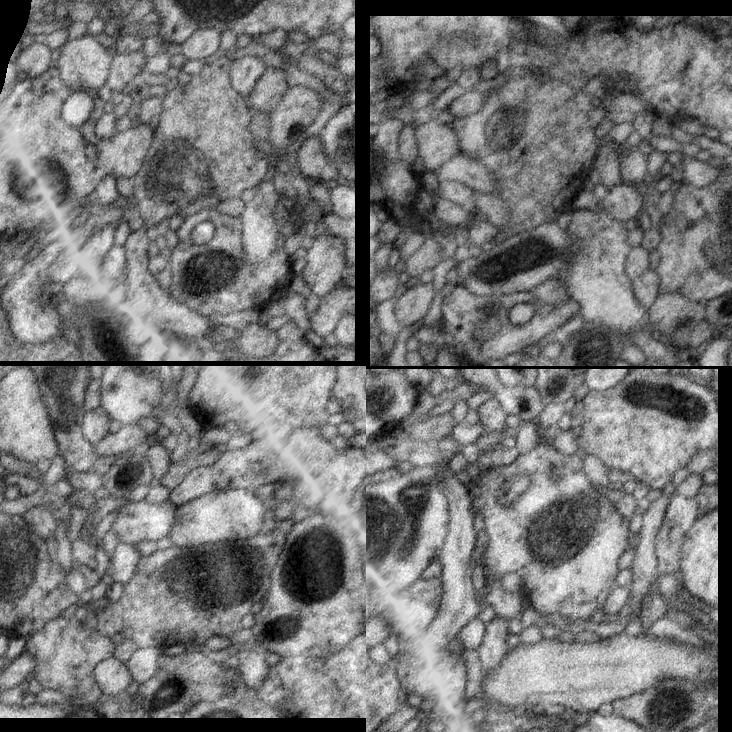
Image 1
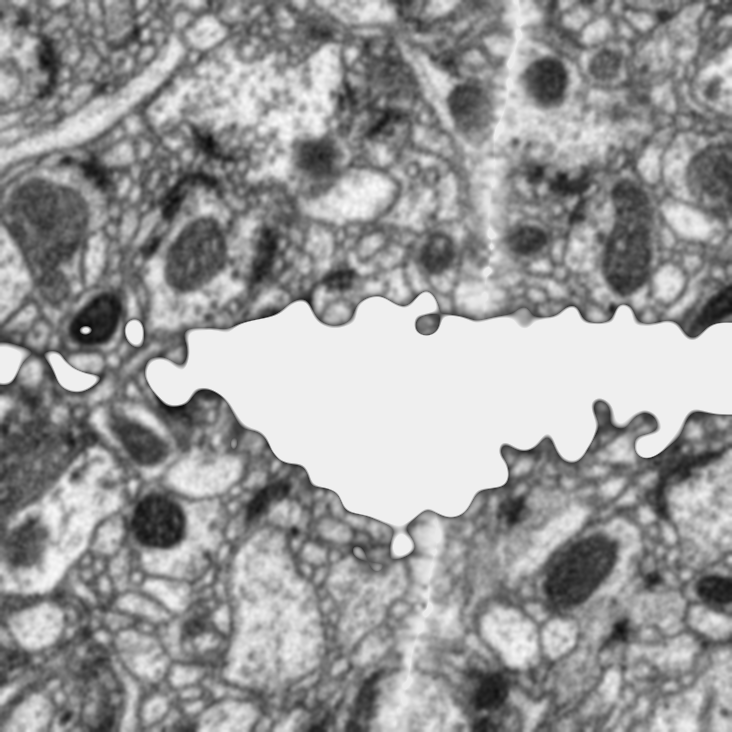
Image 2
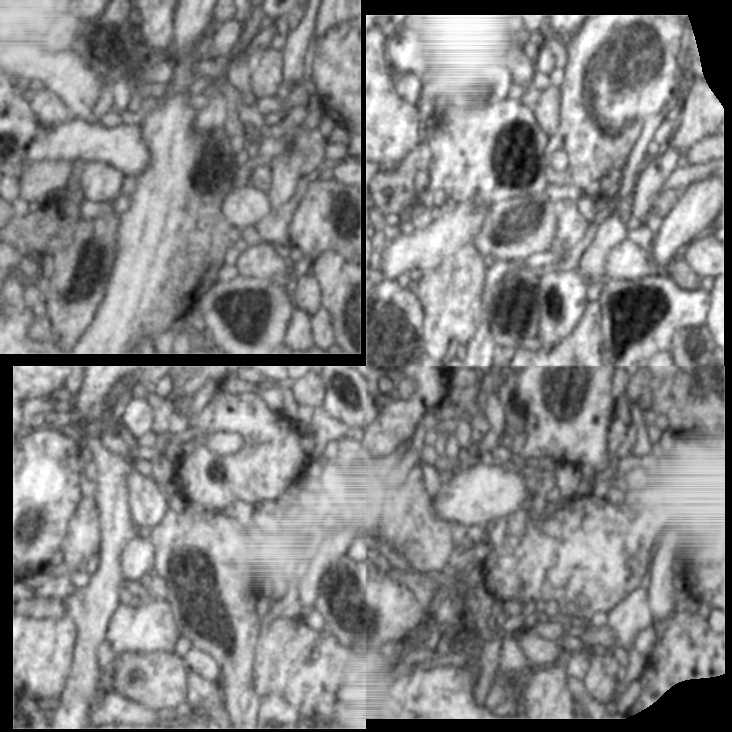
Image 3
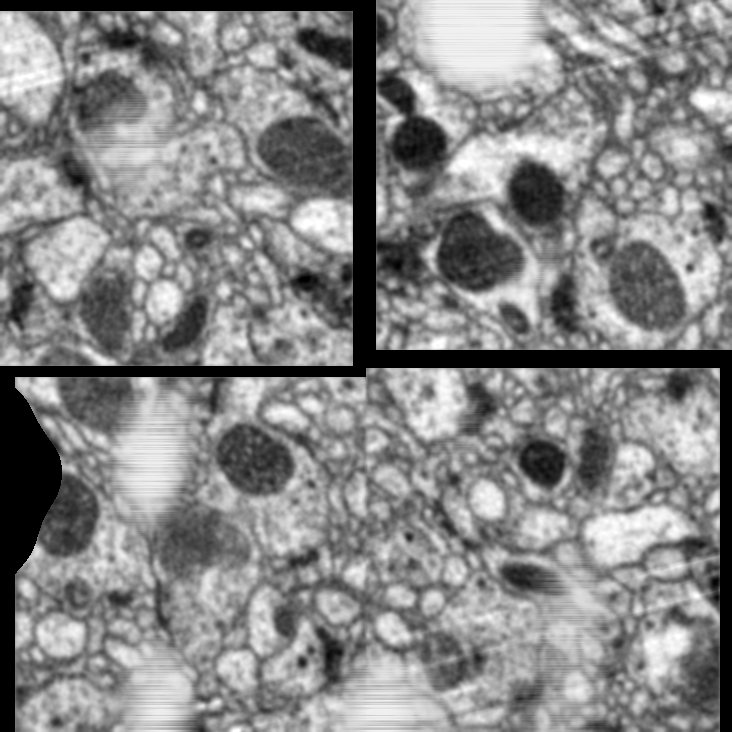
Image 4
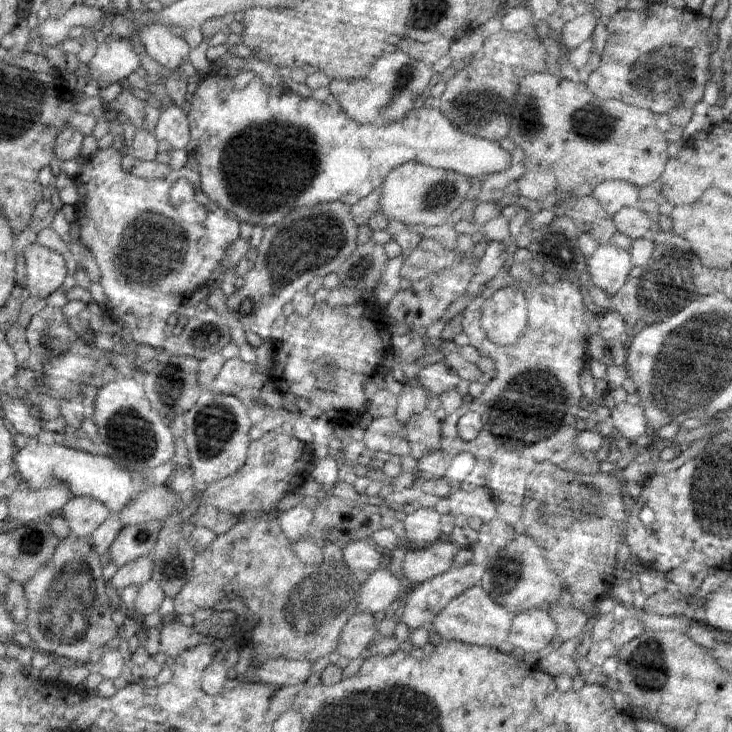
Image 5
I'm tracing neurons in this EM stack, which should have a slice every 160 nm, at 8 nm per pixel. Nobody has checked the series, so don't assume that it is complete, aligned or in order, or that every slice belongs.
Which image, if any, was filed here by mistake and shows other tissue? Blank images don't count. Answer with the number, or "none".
none

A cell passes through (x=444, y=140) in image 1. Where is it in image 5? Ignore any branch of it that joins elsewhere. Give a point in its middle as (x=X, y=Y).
(x=355, y=638)

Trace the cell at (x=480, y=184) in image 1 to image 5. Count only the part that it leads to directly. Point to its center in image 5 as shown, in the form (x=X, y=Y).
(x=377, y=594)

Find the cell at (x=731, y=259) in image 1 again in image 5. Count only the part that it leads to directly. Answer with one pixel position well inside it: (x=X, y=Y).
(x=69, y=617)

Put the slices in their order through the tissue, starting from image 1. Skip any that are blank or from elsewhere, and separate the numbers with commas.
1, 4, 5, 2, 3

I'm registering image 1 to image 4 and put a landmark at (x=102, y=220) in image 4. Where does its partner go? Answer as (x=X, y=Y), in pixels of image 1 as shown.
(x=29, y=459)

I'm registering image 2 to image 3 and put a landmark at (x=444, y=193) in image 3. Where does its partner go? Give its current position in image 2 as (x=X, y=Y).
(x=236, y=505)

